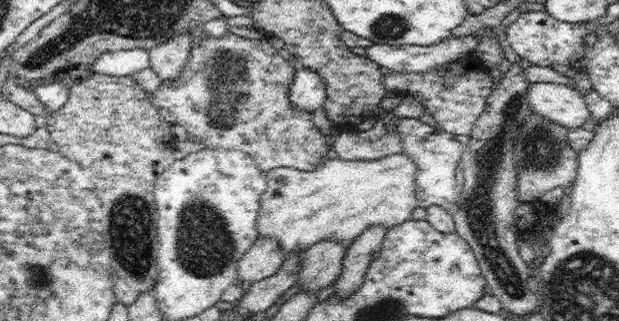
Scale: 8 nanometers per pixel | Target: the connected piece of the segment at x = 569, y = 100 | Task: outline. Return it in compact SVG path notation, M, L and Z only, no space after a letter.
M534 83L529 88L531 112L567 129L582 128L592 119L580 89L560 83Z

